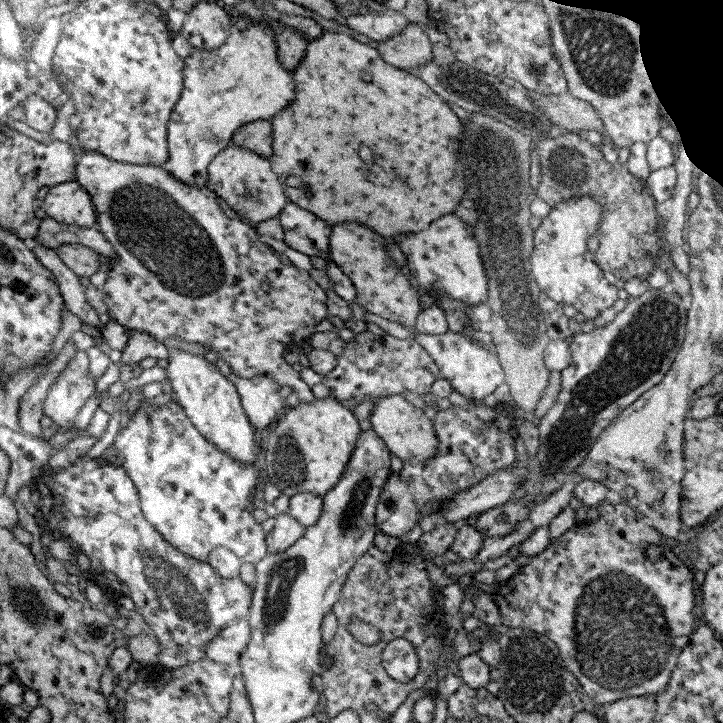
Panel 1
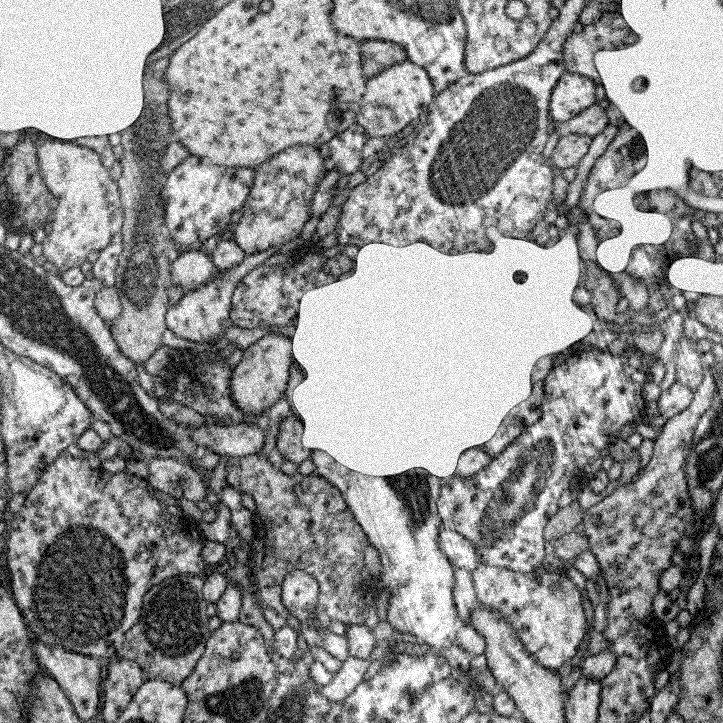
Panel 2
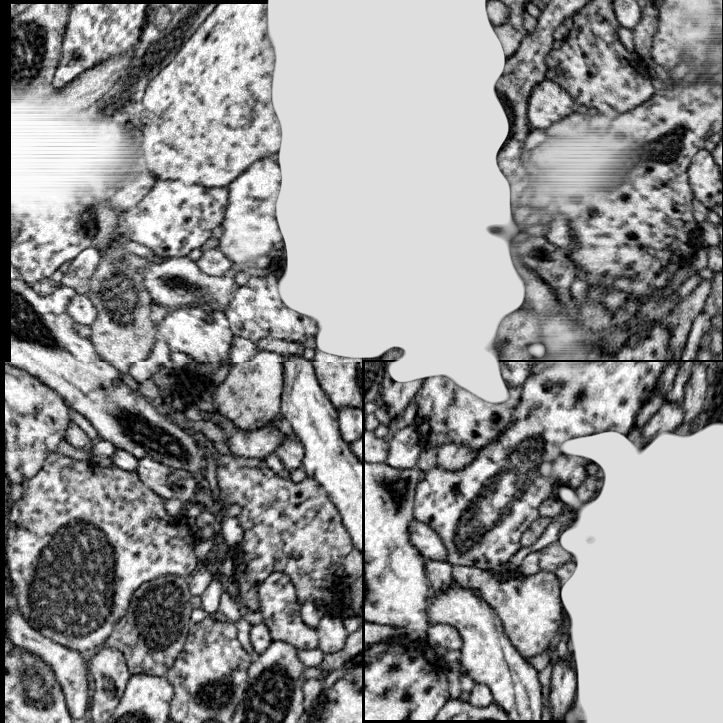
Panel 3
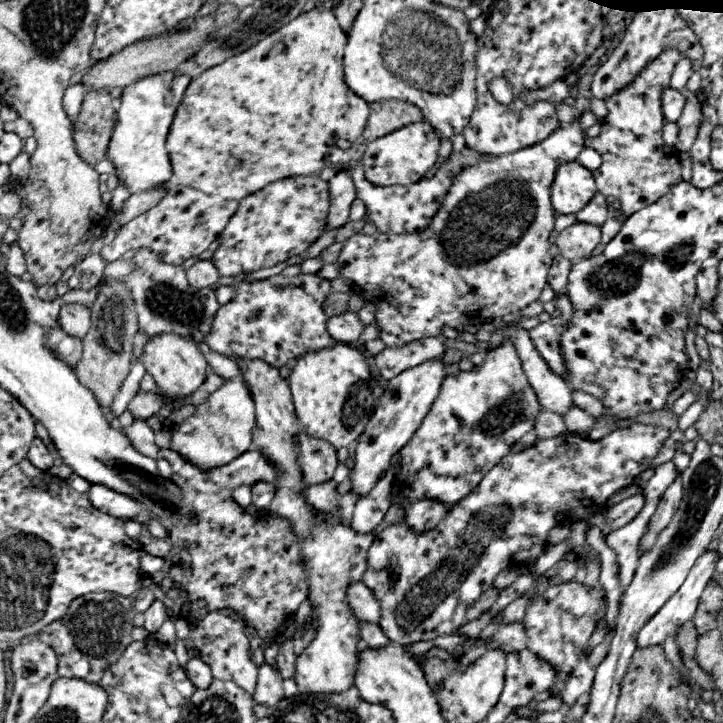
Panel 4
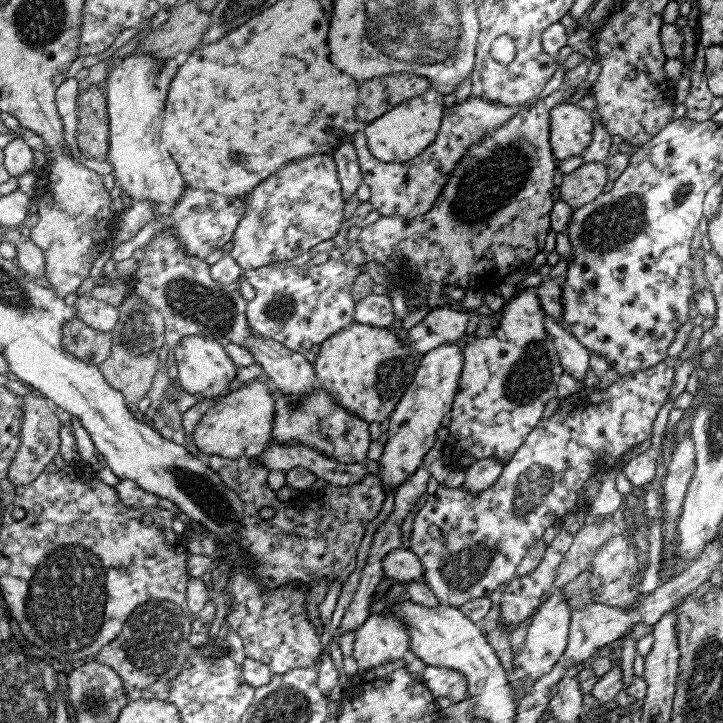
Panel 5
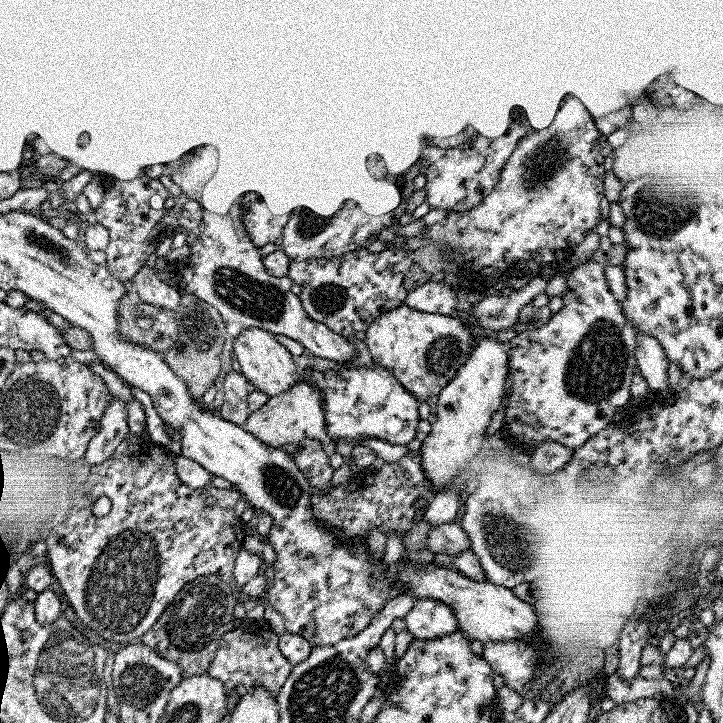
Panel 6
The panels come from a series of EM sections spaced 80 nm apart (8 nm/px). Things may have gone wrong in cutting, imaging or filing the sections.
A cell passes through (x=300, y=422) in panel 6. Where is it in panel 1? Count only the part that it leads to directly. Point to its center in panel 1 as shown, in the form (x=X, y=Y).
(x=409, y=434)

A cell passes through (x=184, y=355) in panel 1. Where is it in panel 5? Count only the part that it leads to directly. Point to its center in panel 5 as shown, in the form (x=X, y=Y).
(x=413, y=424)

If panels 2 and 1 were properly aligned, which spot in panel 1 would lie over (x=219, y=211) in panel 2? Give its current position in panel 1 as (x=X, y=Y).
(x=436, y=275)

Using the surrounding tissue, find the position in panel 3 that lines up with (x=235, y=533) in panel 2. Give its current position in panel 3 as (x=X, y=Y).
(x=224, y=533)

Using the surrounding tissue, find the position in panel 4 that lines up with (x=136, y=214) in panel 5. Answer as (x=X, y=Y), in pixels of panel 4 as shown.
(x=122, y=214)

